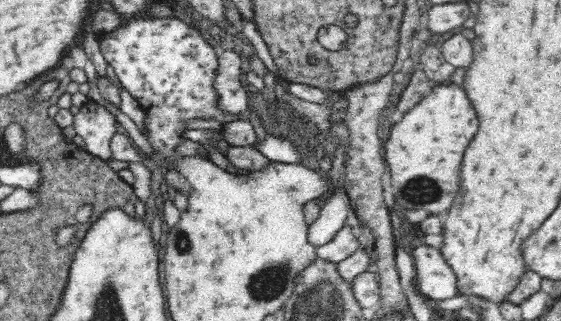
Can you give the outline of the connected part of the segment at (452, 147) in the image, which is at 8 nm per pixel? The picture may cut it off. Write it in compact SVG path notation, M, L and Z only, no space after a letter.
M451 83L447 85L434 84L432 90L417 104L411 112L405 114L401 122L393 126L391 138L387 142L387 150L384 149L384 158L391 170L391 178L387 182L392 184L397 192L395 199L407 210L427 210L433 215L444 215L455 202L455 196L461 188L463 180L463 156L473 138L479 132L479 116L477 109L471 101L463 85Z

